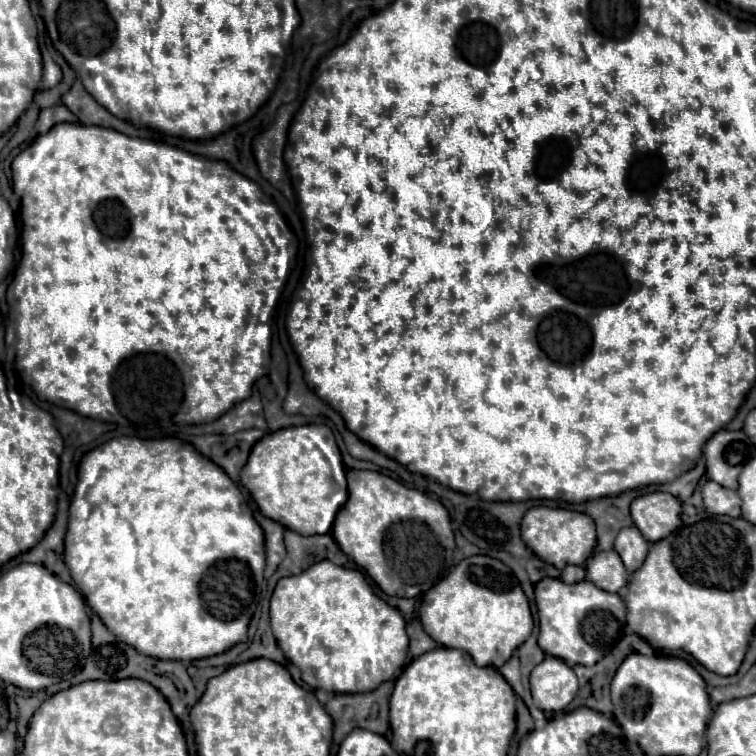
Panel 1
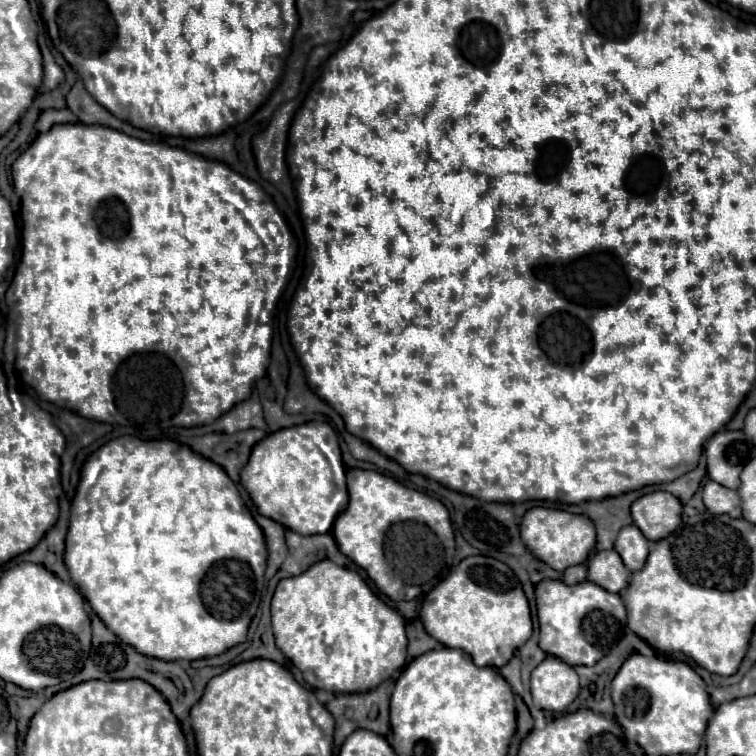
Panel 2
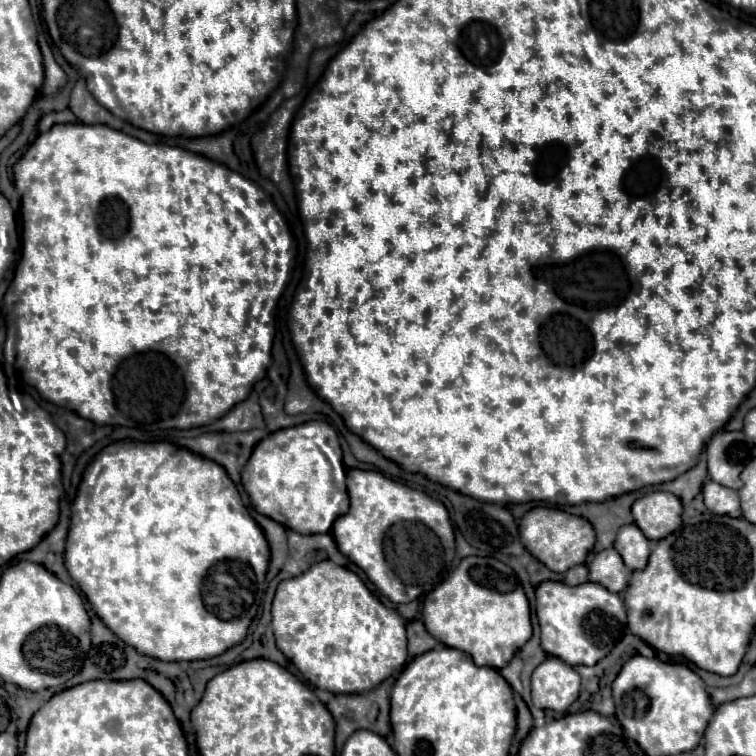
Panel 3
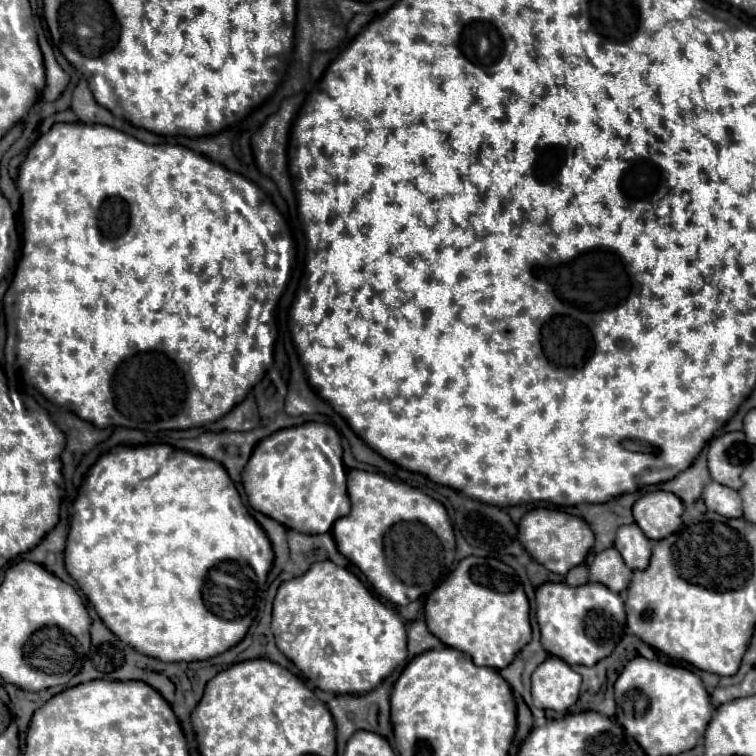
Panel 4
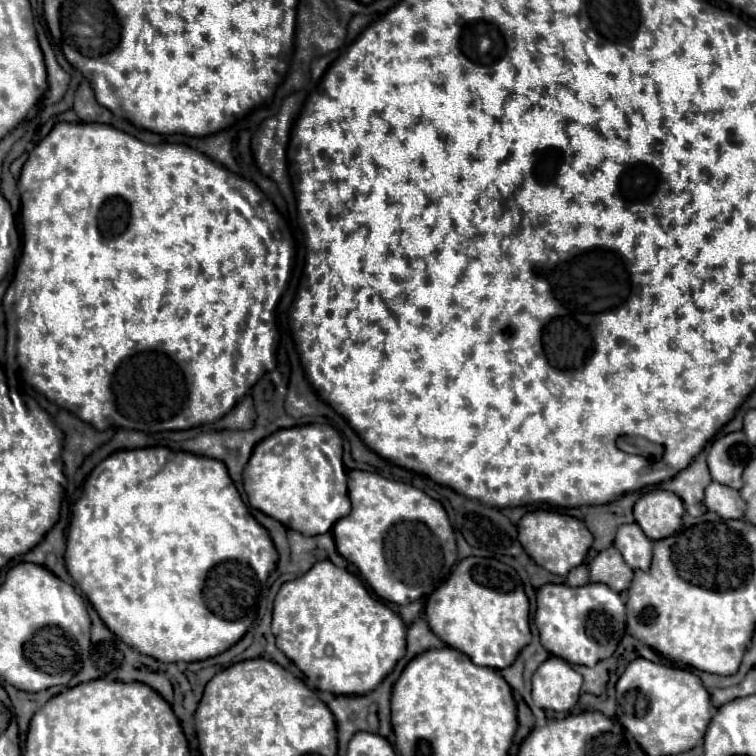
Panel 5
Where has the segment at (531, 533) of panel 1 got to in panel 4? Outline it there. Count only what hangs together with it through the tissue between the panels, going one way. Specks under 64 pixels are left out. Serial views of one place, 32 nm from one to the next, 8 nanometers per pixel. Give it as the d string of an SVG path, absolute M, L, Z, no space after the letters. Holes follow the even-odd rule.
M536 508L522 516L518 524L518 540L526 548L526 552L544 568L554 574L566 574L570 568L580 566L586 560L588 550L594 544L594 534L582 518L576 518L566 512Z

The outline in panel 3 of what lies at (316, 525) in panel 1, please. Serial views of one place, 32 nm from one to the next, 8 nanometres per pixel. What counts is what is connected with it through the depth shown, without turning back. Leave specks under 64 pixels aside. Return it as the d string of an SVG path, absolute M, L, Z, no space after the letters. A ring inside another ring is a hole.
M306 422L260 440L242 470L242 486L256 512L300 534L330 532L334 520L350 508L340 442L326 422Z

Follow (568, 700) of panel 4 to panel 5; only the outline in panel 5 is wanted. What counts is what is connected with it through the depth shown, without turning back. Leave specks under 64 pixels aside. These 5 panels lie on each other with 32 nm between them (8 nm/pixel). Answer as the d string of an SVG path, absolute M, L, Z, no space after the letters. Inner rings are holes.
M550 656L532 678L532 698L544 710L570 710L580 696L582 676L562 658Z

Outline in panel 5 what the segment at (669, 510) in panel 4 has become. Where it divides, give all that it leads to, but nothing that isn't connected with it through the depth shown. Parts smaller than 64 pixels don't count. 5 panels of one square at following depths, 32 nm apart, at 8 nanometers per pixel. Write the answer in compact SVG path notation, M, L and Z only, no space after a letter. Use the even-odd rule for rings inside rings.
M668 490L648 492L634 504L634 518L650 540L672 536L682 526L682 514L682 500Z

